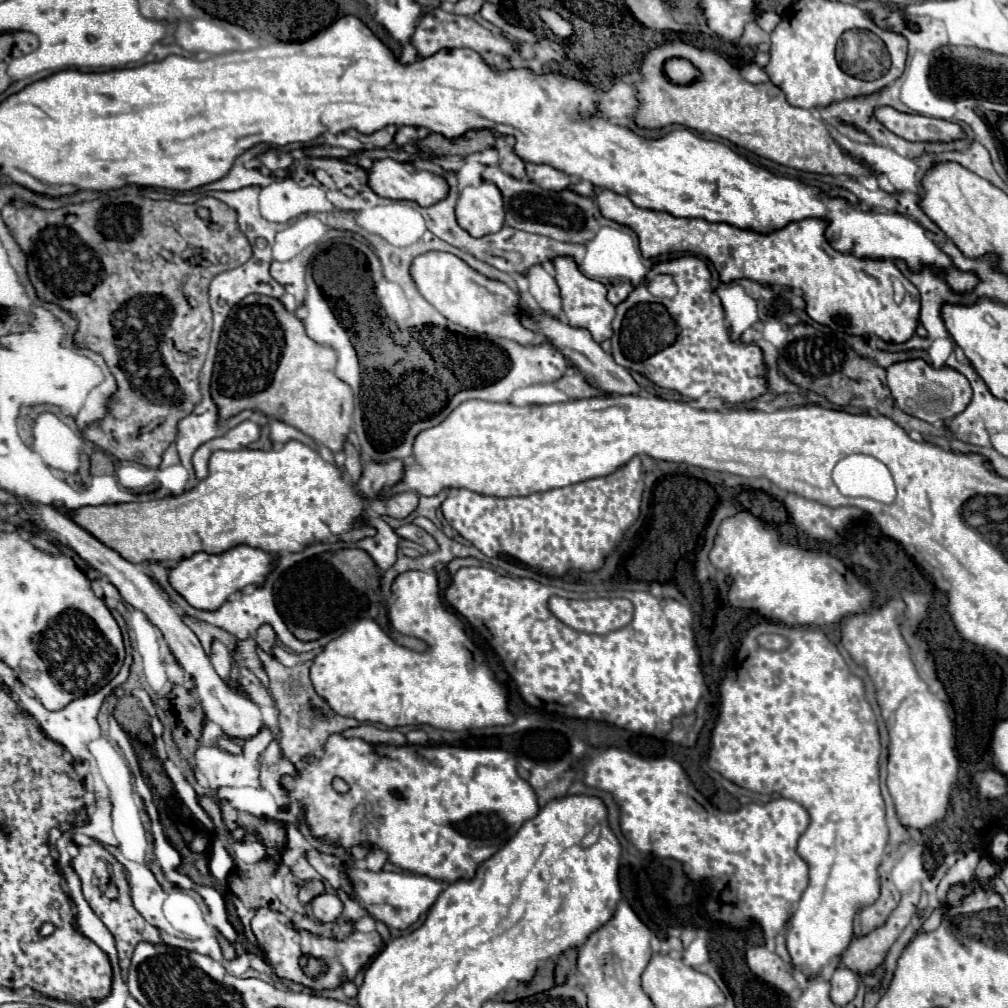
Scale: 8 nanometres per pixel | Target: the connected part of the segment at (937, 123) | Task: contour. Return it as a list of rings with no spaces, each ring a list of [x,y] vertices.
[[[890,106],[878,108],[876,118],[890,132],[912,142],[950,142],[964,136],[962,128],[954,122],[918,116],[918,114],[902,114]]]

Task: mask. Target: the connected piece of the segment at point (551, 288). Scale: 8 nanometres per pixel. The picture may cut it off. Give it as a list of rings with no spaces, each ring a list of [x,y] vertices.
[[[540,266],[540,268],[530,268],[528,276],[530,280],[530,294],[542,308],[542,312],[560,318],[562,312],[562,302],[560,302],[560,290],[556,288],[556,280],[550,276],[550,272]]]

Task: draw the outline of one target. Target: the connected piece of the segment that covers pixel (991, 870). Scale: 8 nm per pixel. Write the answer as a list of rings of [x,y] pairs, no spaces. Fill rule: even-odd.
[[[982,858],[982,860],[978,862],[978,868],[976,868],[976,878],[990,878],[990,876],[994,876],[994,874],[996,874],[994,862]]]

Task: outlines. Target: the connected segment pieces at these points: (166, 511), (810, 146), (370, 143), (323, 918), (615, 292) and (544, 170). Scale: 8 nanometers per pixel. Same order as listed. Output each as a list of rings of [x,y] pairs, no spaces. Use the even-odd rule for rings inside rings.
[[[288,442],[270,450],[236,450],[226,452],[218,450],[210,456],[208,478],[200,480],[190,492],[180,496],[168,496],[148,502],[128,502],[128,504],[102,504],[102,506],[84,506],[72,512],[66,512],[72,522],[100,540],[104,546],[118,552],[124,560],[140,564],[144,560],[182,560],[196,552],[222,554],[234,546],[246,544],[260,548],[270,554],[280,552],[300,552],[310,542],[356,542],[364,536],[376,534],[374,528],[360,522],[364,510],[364,498],[360,498],[352,486],[344,480],[344,472],[322,460],[322,456],[300,442]]]
[[[684,42],[664,44],[646,52],[640,74],[642,80],[632,82],[638,100],[638,108],[634,112],[634,124],[638,128],[660,130],[670,124],[680,124],[700,134],[726,138],[732,144],[746,148],[762,158],[802,172],[834,176],[872,174],[870,168],[858,160],[852,160],[852,156],[848,156],[838,146],[838,142],[828,134],[826,124],[820,118],[814,118],[810,110],[790,106],[784,98],[784,92],[780,92],[780,88],[776,88],[772,82],[750,84],[742,80],[740,72],[716,52],[698,50]],[[668,58],[684,58],[692,62],[700,70],[700,78],[686,86],[672,84],[662,72],[662,66]]]
[[[388,126],[388,128],[382,128],[380,132],[374,132],[372,136],[364,136],[364,134],[356,132],[356,130],[352,130],[348,134],[354,136],[354,138],[358,138],[366,148],[384,148],[384,146],[388,146],[394,140],[396,130],[398,130],[396,126]]]
[[[330,896],[330,898],[314,898],[312,900],[312,912],[320,922],[334,922],[340,914],[342,914],[342,902],[338,896]]]
[[[624,282],[624,284],[612,284],[608,286],[608,300],[618,306],[620,302],[624,302],[628,298],[628,294],[632,292],[632,284],[630,282]]]
[[[526,164],[526,174],[532,182],[536,182],[538,186],[542,186],[544,190],[554,190],[554,192],[562,192],[566,188],[572,186],[572,178],[566,176],[560,170],[554,170],[552,166],[538,166],[538,164]]]

